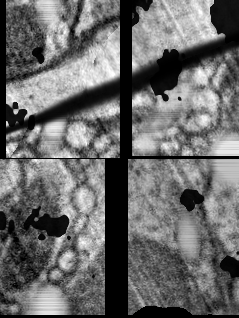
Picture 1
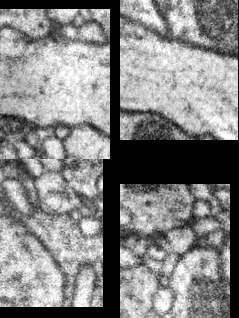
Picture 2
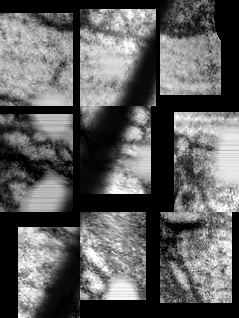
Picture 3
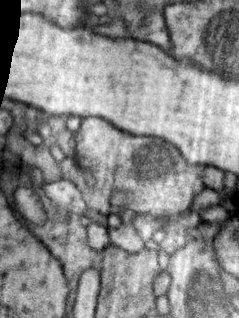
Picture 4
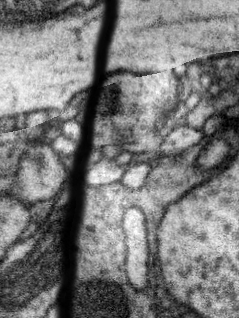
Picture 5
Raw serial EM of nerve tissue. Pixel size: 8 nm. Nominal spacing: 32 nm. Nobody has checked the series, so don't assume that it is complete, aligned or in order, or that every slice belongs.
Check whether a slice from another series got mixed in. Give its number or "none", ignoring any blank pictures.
none

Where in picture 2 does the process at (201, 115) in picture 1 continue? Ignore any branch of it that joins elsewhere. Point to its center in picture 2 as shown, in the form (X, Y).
(53, 197)

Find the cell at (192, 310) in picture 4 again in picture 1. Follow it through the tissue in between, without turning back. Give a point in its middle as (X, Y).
(29, 253)

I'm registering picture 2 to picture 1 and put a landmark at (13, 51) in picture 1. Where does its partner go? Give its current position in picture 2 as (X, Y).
(230, 22)

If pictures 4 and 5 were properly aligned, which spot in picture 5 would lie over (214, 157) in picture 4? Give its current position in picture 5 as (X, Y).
(40, 101)

